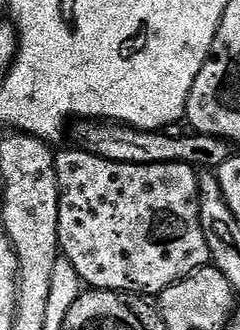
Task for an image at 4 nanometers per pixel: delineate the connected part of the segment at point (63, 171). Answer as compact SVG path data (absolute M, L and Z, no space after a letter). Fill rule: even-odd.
M71 147L72 149L58 150L55 153L55 170L57 171L57 183L59 184L59 248L62 256L67 258L69 263L76 268L77 275L80 276L82 284L90 287L91 289L108 289L114 293L134 293L136 295L158 295L164 289L169 288L171 285L176 285L180 279L189 276L190 273L195 273L197 270L204 268L210 262L211 255L209 247L206 246L204 232L201 229L201 219L199 218L199 176L196 170L192 169L189 165L182 165L181 163L157 163L156 165L134 165L133 163L117 163L109 159L101 159L92 153L86 153L84 149L78 147Z

